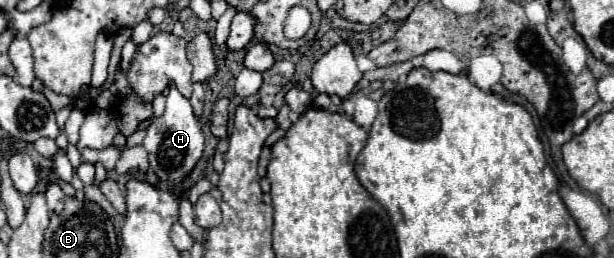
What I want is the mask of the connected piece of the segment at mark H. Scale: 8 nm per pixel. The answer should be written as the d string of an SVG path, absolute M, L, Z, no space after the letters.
M172 88L166 96L166 112L162 118L154 118L146 138L144 138L144 148L150 158L150 168L162 182L172 182L180 184L196 166L196 162L202 158L204 150L204 134L200 128L198 118L192 112L190 102L176 90Z

